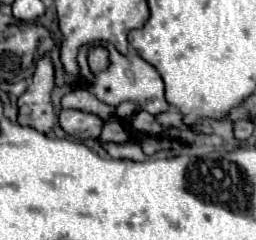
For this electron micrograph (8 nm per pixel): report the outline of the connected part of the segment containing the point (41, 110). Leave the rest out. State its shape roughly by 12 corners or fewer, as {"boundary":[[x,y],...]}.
{"boundary":[[38,59],[32,83],[18,97],[18,123],[50,133],[54,65]]}

